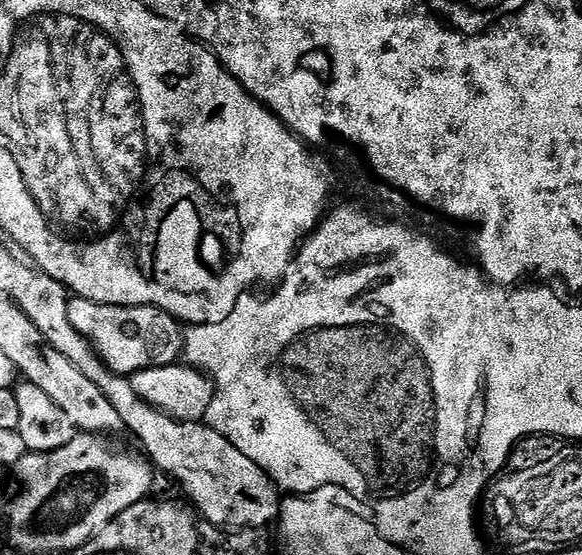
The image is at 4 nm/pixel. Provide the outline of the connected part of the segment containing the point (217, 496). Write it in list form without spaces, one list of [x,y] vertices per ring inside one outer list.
[[[45,331],[43,337],[63,357],[70,359],[115,405],[124,430],[129,430],[141,442],[141,447],[153,458],[152,466],[166,471],[185,490],[184,498],[198,515],[222,529],[262,529],[274,522],[279,514],[278,488],[251,461],[243,457],[227,437],[204,422],[178,422],[139,398],[119,374],[114,374],[97,357],[88,340],[77,331]]]

